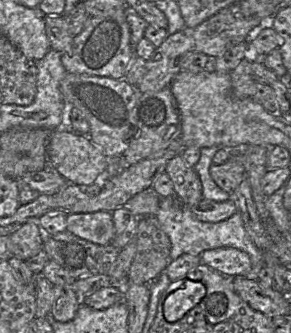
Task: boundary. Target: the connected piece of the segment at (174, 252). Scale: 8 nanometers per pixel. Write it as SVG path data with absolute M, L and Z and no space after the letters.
M176 195L162 197L160 207L155 217L158 219L161 228L167 234L171 242L170 262L182 254L201 255L204 251L221 247L232 247L246 252L250 256L252 269L245 277L250 280L257 280L258 275L265 261L262 251L252 242L247 233L239 212L219 222L203 222L198 220L191 209L185 206Z

